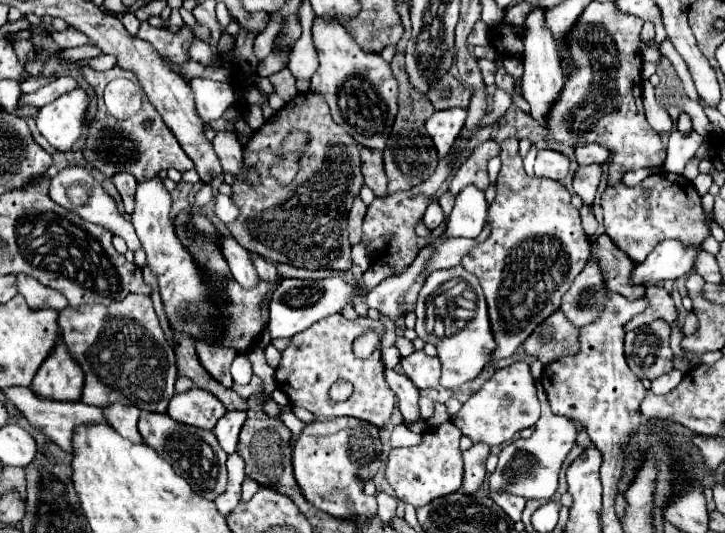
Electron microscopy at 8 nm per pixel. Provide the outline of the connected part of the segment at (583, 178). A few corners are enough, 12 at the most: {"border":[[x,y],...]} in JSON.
{"border":[[600,165],[578,167],[574,191],[592,207],[600,179]]}

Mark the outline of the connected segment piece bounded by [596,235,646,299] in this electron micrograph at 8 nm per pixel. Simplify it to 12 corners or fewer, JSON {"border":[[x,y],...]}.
{"border":[[608,235],[596,261],[608,289],[642,299],[646,285],[632,281],[636,265]]}

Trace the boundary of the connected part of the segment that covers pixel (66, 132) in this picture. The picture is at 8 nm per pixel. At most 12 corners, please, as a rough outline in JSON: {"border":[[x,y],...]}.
{"border":[[76,87],[36,113],[36,129],[68,151],[84,129],[88,95]]}

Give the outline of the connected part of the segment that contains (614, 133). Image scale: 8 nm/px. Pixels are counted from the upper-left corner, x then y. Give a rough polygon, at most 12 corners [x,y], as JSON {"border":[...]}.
{"border":[[592,1],[546,133],[598,143],[608,183],[660,167],[640,97],[642,19]]}

